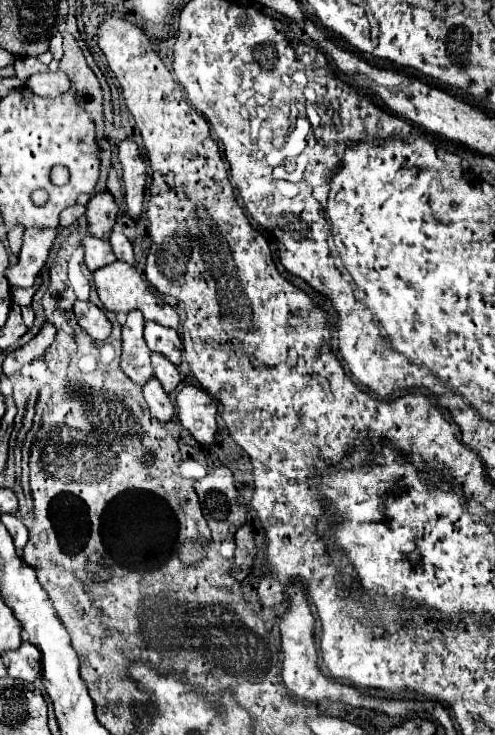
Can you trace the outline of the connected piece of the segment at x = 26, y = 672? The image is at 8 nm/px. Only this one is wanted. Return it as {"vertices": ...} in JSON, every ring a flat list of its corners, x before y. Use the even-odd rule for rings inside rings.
{"vertices":[[23,642,19,650,7,652,9,658,9,676,23,680,23,682,35,682,35,678,41,674,41,656,39,650,35,650,33,644]]}

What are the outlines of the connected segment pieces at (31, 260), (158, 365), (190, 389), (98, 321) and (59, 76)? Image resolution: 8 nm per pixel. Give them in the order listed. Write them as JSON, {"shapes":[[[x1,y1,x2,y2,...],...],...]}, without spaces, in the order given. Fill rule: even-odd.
{"shapes":[[[25,228,23,248,19,254,19,262,9,266,5,278,15,288,33,286,39,270,43,268,49,248,53,246,55,230,53,228]],[[151,352,151,364,153,364,153,372,155,378,161,382,161,386,165,388,165,392,173,392,179,384,179,370,175,364,171,364,165,356]],[[185,386,175,396,179,422,187,428,199,444,211,444,217,430,217,406,213,398,197,386]],[[77,300,73,306,73,312,77,316,79,326,95,340,103,340,111,334,111,322,107,320,105,312,101,308,97,308,91,302,81,302]],[[61,70,57,72,45,72,32,75,26,83,26,87,36,95,48,99,56,99,70,87,70,82]]]}

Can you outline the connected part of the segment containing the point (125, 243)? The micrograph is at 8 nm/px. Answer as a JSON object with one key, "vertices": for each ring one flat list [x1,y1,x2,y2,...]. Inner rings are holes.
{"vertices":[[111,232,109,234,109,242,113,246,113,252,119,260,127,262,127,264,133,264,133,248,131,248,131,242,127,240,125,234,121,232]]}

